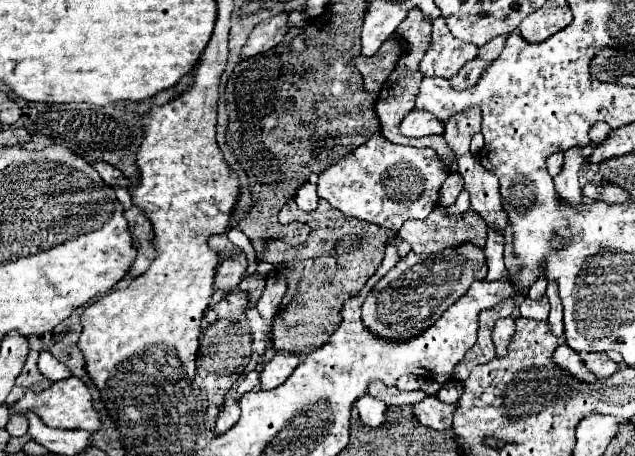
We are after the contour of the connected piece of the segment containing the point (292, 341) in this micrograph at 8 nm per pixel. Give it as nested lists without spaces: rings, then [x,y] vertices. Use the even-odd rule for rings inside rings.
[[[294,200],[286,202],[278,214],[280,223],[293,221],[307,224],[312,228],[308,242],[302,246],[288,246],[284,242],[268,242],[266,260],[278,268],[278,274],[288,278],[288,292],[280,302],[274,320],[276,350],[310,354],[312,350],[324,346],[340,326],[340,312],[348,298],[356,296],[368,278],[376,272],[384,258],[388,242],[396,238],[394,230],[368,224],[358,218],[348,218],[320,200],[320,208],[314,212],[304,212]]]

